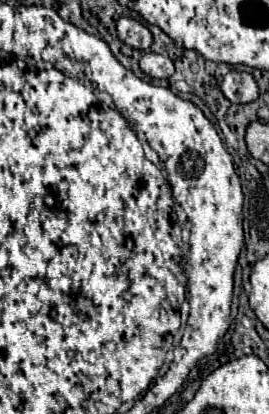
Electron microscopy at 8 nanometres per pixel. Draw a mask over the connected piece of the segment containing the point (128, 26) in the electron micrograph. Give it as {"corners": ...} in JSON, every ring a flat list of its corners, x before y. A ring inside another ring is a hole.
{"corners":[[120,18,116,28,118,28,118,38,124,44,128,44,132,48,138,48,142,52,150,50,150,44,154,40,152,32,144,24,140,24,138,20,134,20,134,18]]}

